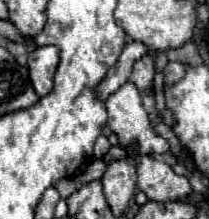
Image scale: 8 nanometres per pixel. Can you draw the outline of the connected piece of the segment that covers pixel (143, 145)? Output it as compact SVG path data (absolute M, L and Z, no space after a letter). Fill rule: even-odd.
M126 82L120 90L116 90L112 96L108 96L106 108L108 108L108 128L120 138L122 146L128 146L128 144L136 142L140 154L166 154L170 152L168 142L150 128L148 114L142 108L142 96L132 82Z

